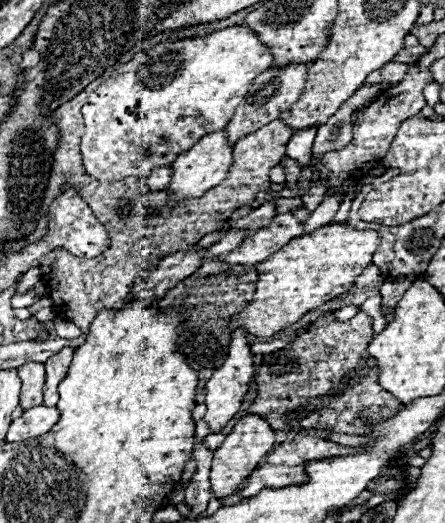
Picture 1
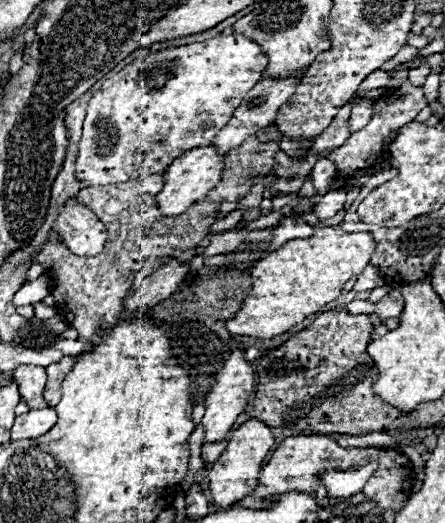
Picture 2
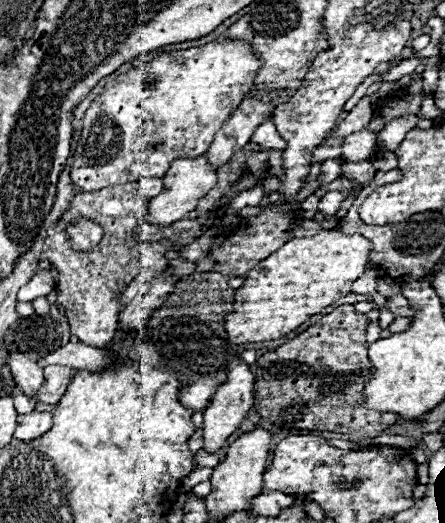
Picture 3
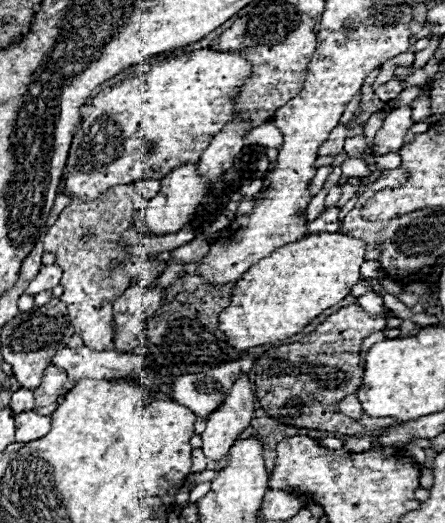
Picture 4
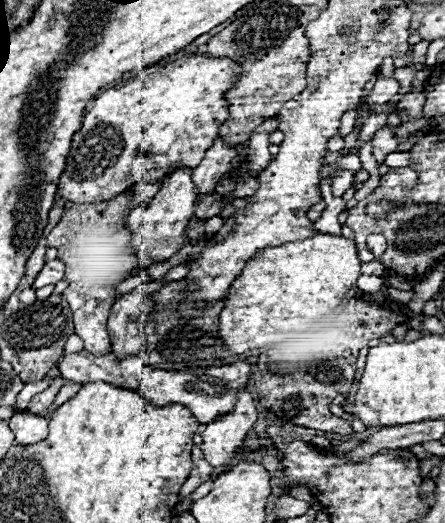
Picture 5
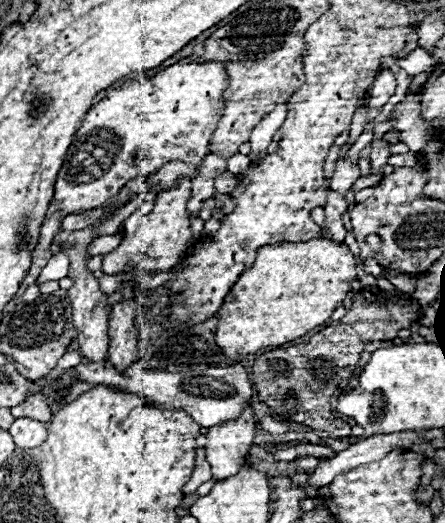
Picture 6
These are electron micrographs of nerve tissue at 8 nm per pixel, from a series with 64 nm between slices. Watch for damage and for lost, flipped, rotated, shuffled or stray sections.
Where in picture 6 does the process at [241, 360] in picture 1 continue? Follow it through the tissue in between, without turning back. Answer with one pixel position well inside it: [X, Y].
[228, 446]

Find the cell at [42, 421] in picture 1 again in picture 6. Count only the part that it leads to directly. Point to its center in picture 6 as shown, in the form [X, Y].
[29, 434]

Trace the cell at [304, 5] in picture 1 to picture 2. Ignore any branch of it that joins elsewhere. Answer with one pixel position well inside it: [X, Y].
[292, 31]

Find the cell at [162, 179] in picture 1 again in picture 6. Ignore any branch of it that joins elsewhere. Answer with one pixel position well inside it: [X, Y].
[111, 227]

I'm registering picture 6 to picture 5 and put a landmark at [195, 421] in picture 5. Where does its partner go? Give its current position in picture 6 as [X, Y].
[195, 421]

